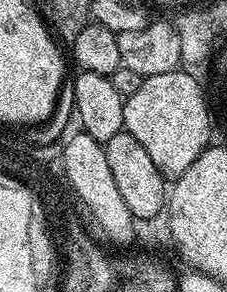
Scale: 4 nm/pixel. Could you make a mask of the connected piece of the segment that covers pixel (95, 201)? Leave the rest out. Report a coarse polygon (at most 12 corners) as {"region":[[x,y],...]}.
{"region":[[76,133],[61,159],[69,187],[113,243],[134,242],[107,153]]}

